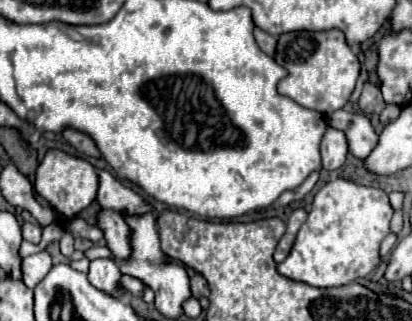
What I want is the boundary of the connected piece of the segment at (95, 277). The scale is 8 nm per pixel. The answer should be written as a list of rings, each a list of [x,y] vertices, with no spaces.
[[[105,258],[91,260],[87,278],[95,288],[99,288],[111,296],[123,294],[123,292],[115,292],[115,280],[119,280],[119,266],[113,260],[105,260]]]

